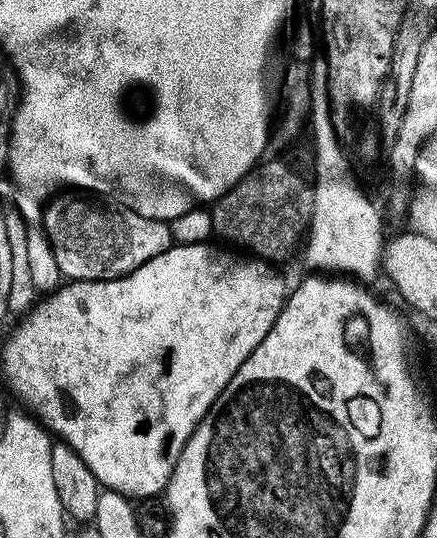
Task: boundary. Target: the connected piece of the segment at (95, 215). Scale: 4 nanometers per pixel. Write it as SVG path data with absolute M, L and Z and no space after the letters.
M59 193L43 208L43 231L47 235L49 254L57 257L57 265L68 280L119 279L137 270L145 261L165 253L173 246L170 222L141 217L133 209L111 197L98 193Z

